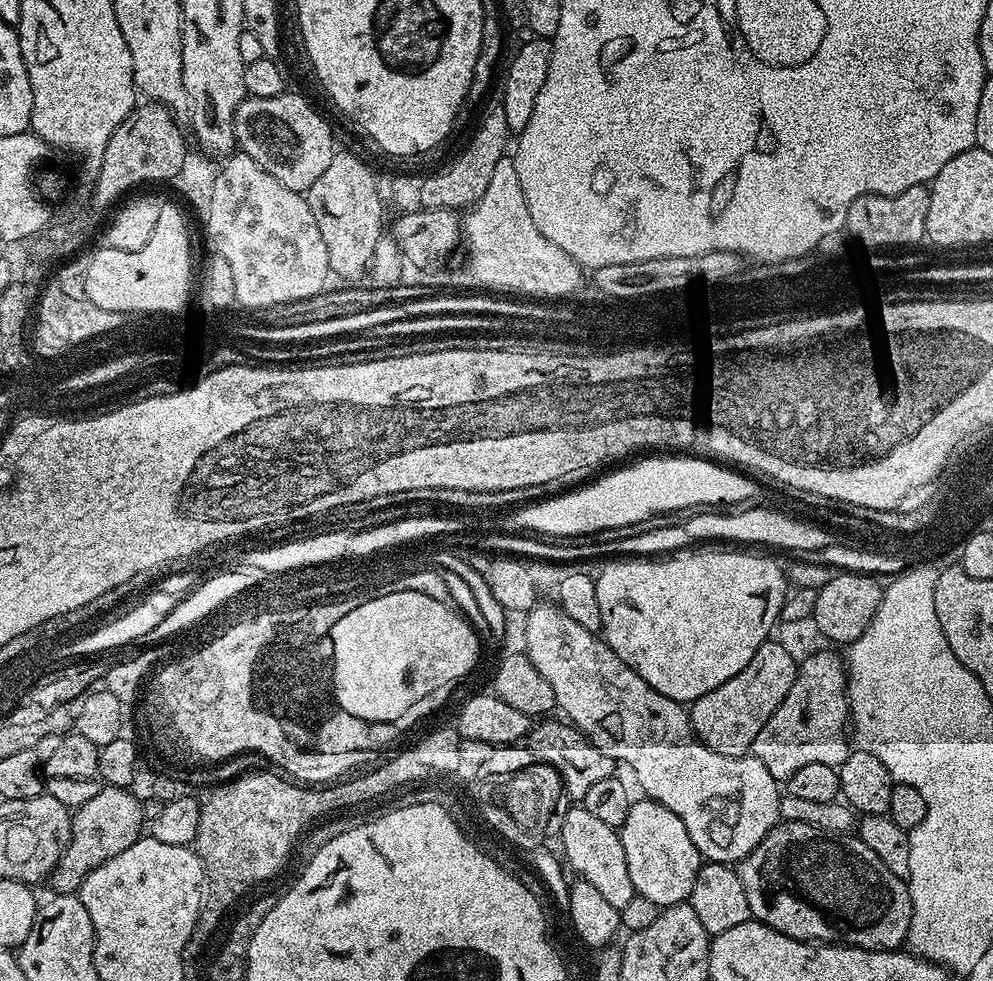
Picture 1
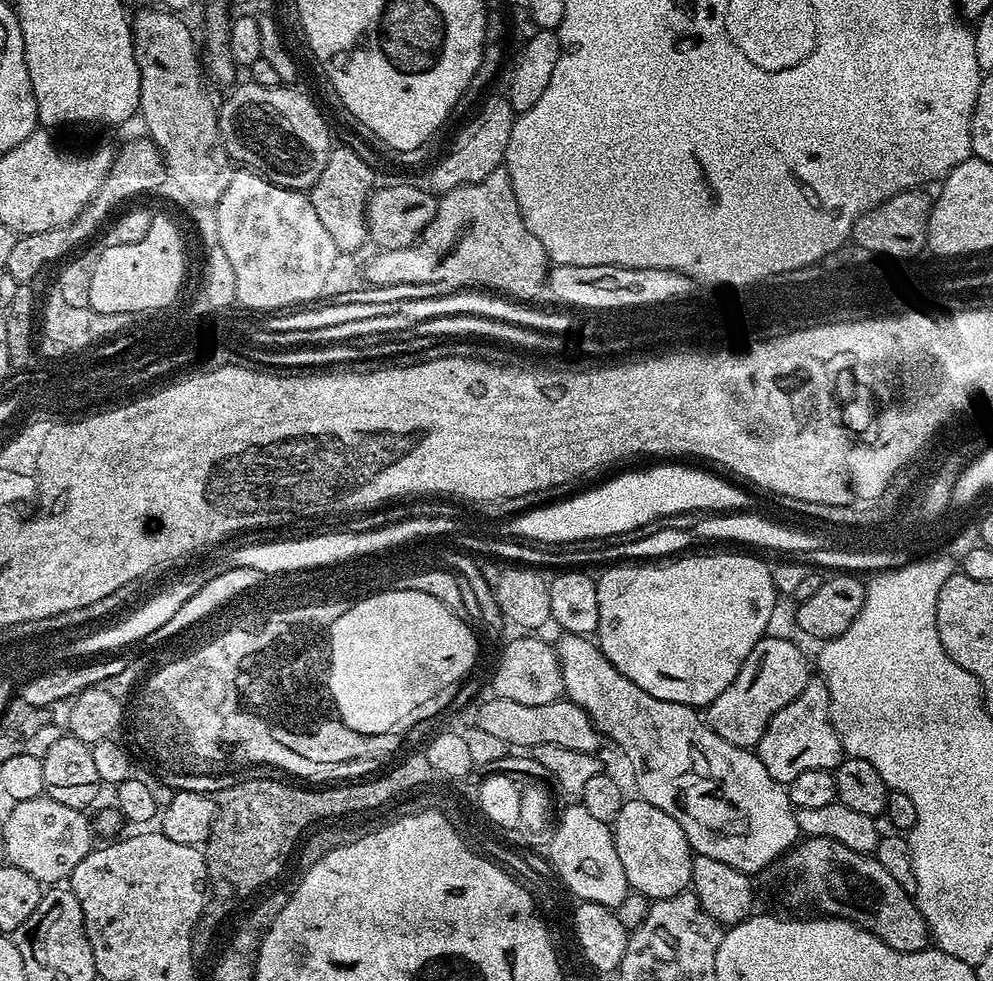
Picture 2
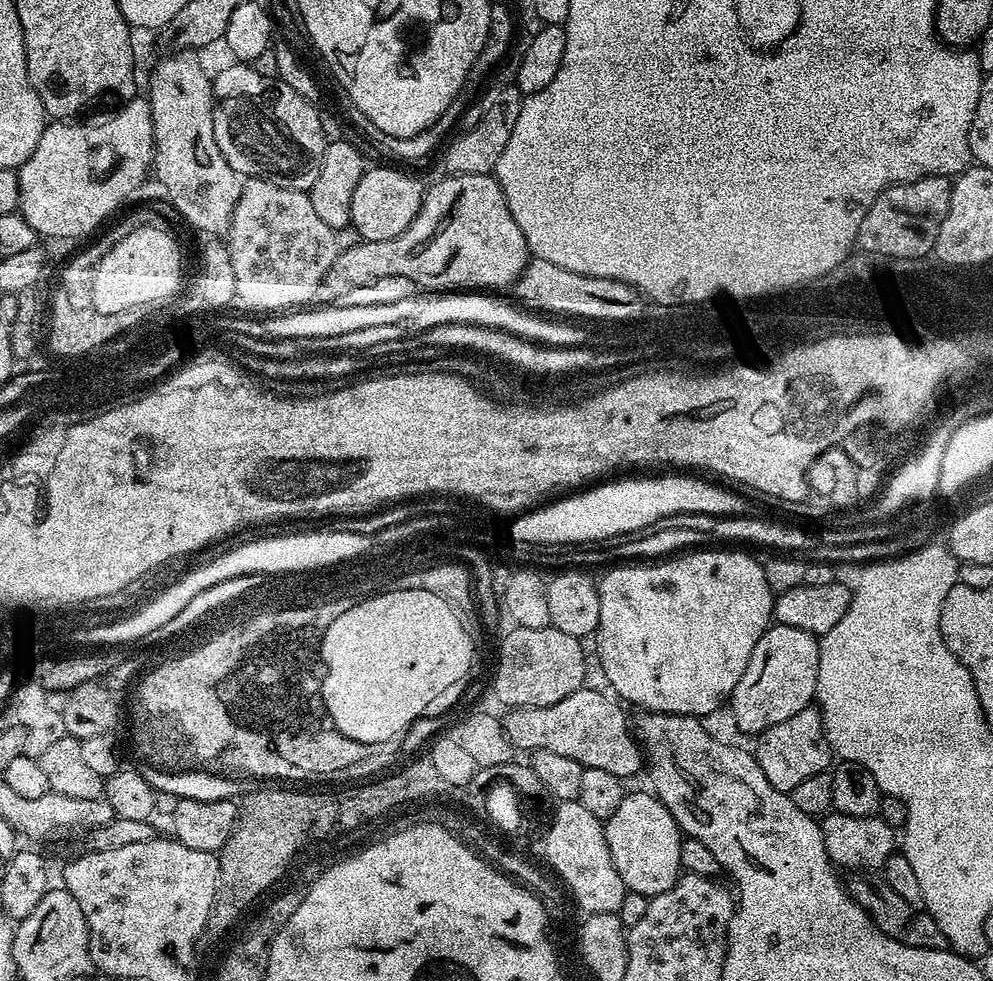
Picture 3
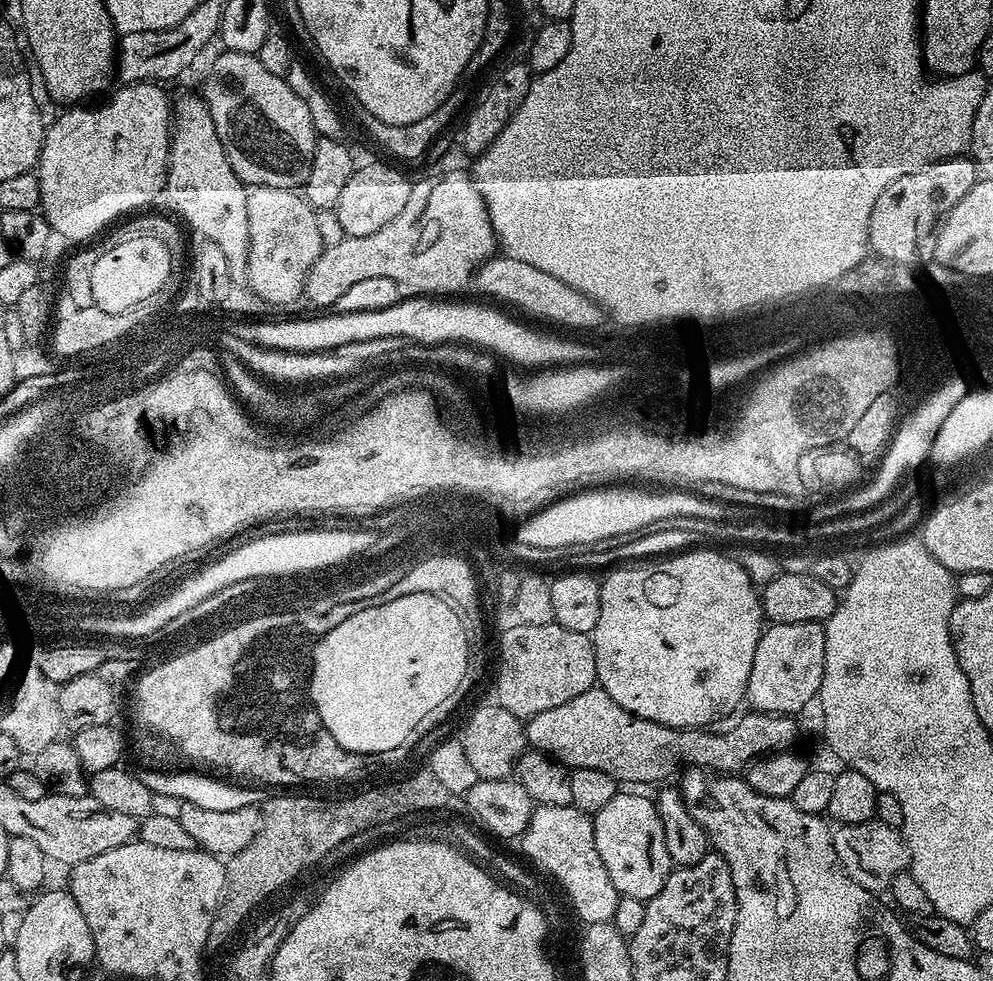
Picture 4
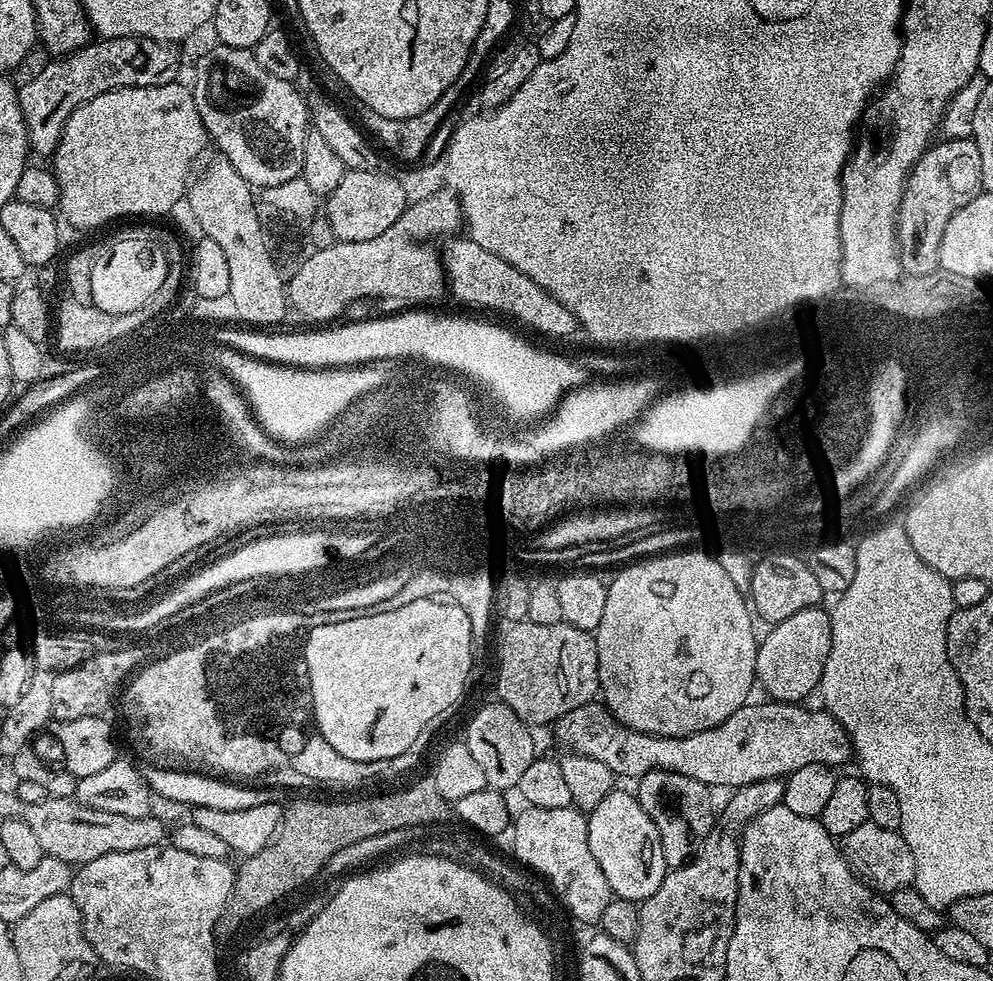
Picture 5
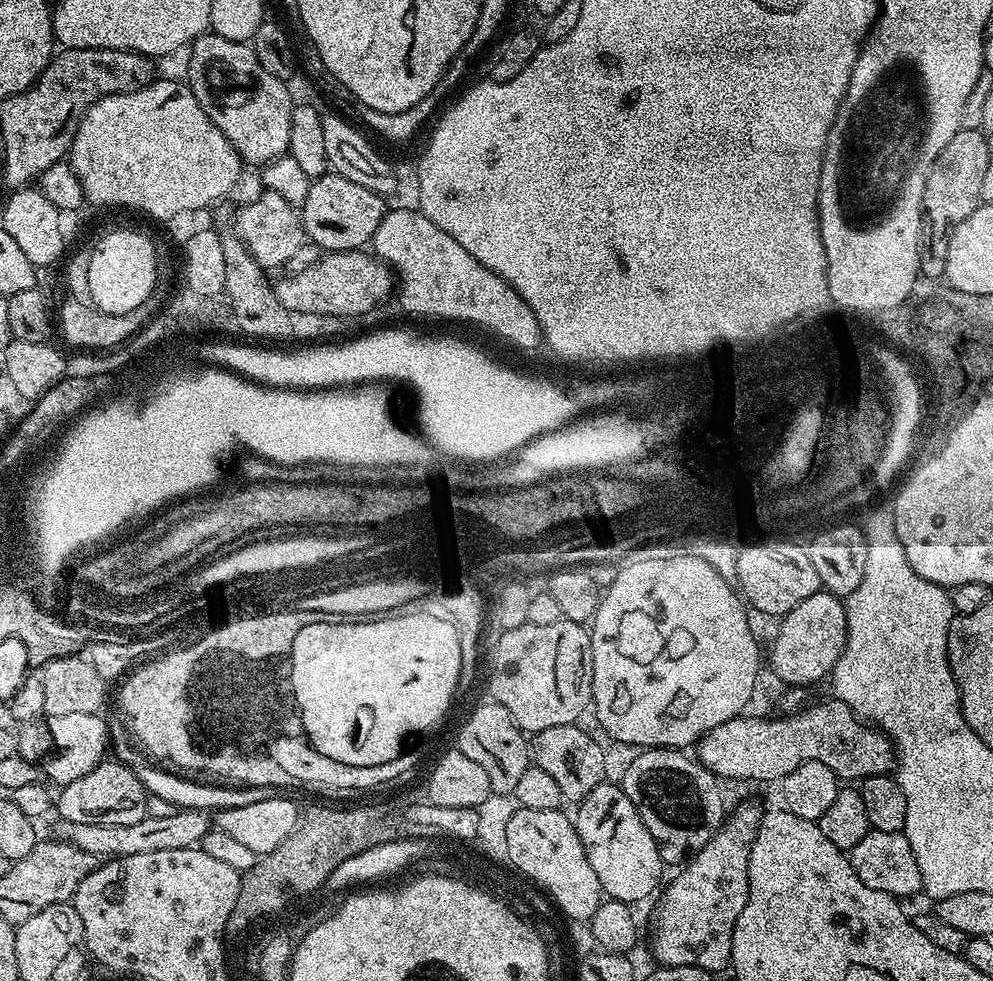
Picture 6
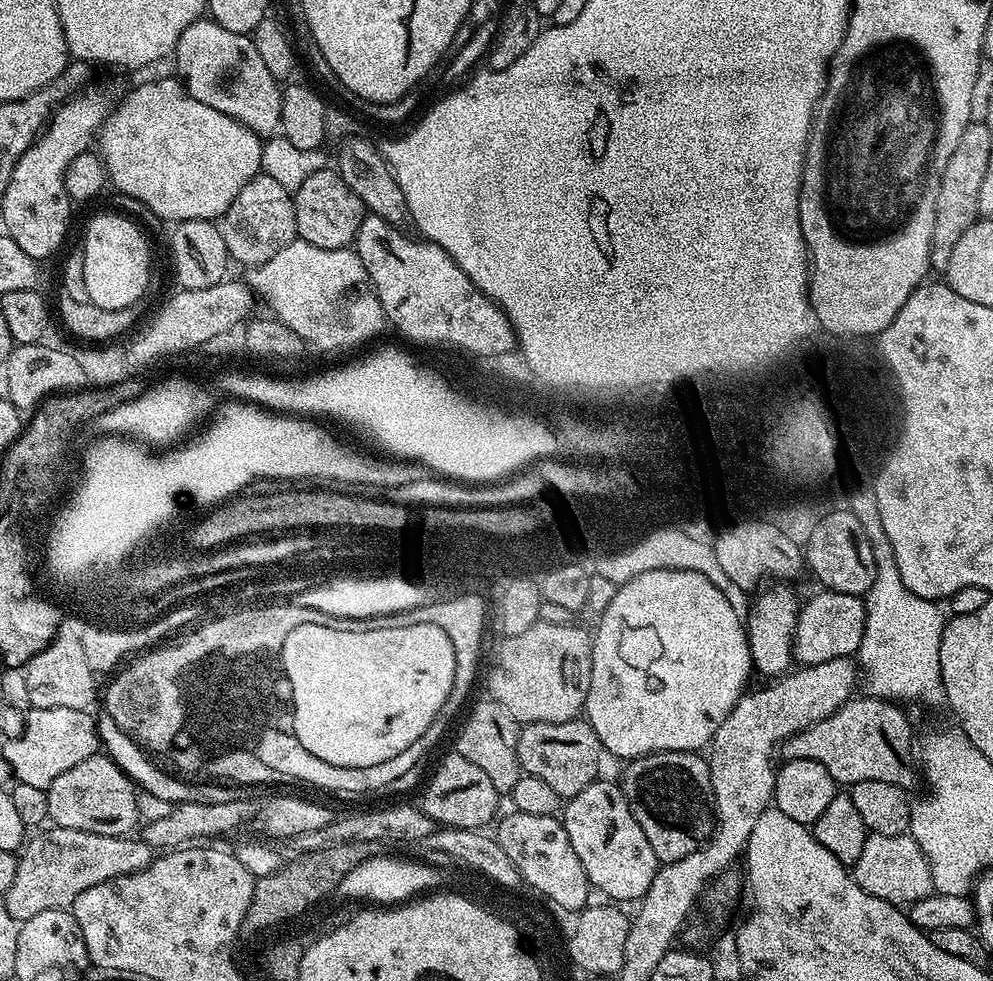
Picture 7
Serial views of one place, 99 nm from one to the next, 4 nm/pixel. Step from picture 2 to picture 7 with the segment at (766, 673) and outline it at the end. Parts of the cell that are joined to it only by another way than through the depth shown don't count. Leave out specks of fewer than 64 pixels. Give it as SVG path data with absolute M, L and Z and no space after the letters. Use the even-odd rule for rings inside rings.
M827 590L818 592L817 596L801 603L792 635L792 655L801 665L830 662L843 656L855 657L866 630L866 610L861 597Z

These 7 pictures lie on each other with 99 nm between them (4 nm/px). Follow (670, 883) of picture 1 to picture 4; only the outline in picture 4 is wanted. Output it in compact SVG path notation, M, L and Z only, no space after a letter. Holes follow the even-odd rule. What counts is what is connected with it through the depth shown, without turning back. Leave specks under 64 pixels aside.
M617 791L616 796L592 816L594 846L598 846L610 882L614 882L621 896L647 902L662 890L674 865L670 850L666 848L666 834L655 803L636 792L639 791Z

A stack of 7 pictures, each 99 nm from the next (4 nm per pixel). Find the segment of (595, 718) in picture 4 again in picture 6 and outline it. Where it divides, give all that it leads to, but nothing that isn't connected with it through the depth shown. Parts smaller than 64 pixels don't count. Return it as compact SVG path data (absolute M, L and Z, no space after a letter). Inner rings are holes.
M828 698L825 704L816 704L813 708L805 707L803 710L792 710L789 716L776 716L771 720L768 716L748 716L749 714L741 714L733 718L730 722L722 722L722 726L714 726L714 730L710 730L695 745L694 755L700 763L705 764L721 781L727 780L776 780L783 781L784 777L790 774L790 770L798 770L798 766L802 766L802 762L822 762L826 766L830 766L830 770L834 770L836 775L844 782L859 782L865 780L868 776L883 776L891 773L894 768L894 749L892 741L880 731L879 728L871 723L865 722L856 715L854 710L850 710L850 706L846 706L846 702L835 698Z

